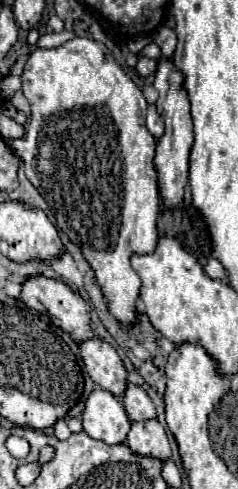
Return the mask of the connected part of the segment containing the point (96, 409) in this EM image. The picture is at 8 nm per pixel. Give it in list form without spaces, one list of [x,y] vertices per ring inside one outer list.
[[[94,389],[86,401],[82,425],[92,439],[116,445],[124,443],[132,427],[132,421],[128,419],[124,405],[112,393],[104,389]]]

